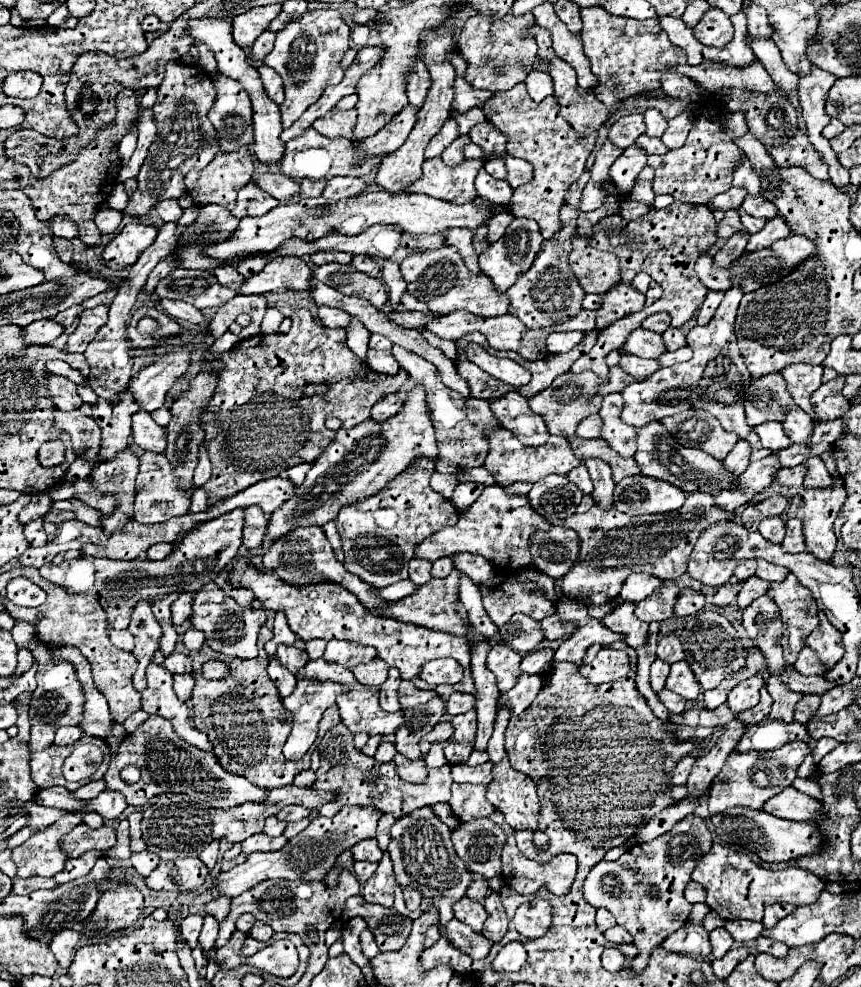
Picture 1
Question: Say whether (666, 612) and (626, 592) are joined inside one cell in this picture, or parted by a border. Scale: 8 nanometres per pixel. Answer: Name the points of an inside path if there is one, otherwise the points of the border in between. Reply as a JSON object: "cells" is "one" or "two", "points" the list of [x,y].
{"cells":"two","points":[[636,603],[644,600],[647,596],[652,596],[653,592],[657,588],[662,587],[665,582]]}

